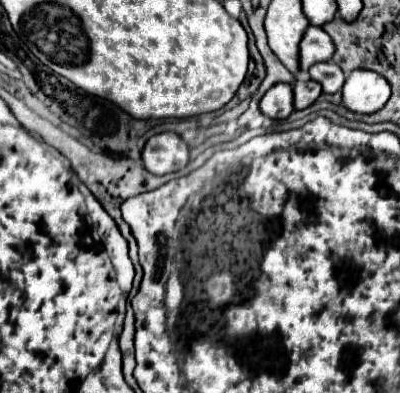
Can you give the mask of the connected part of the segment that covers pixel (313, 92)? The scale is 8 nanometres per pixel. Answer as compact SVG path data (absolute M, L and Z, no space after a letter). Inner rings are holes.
M299 79L293 85L293 107L305 109L321 95L321 85L313 79Z

